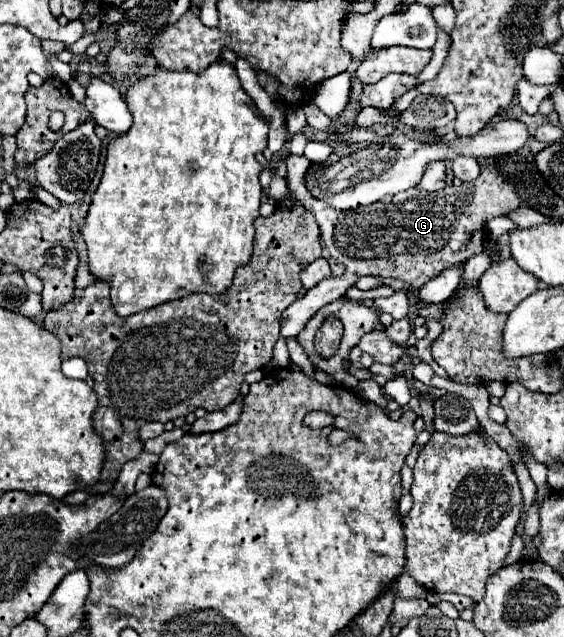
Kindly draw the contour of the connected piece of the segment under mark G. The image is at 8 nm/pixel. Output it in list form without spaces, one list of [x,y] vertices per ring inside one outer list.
[[[290,154],[286,158],[288,176],[286,182],[294,192],[296,200],[310,210],[320,226],[322,240],[330,250],[332,258],[346,266],[346,272],[338,278],[326,278],[314,288],[306,290],[304,296],[296,298],[282,314],[280,334],[284,338],[298,336],[306,322],[322,306],[338,300],[360,276],[380,276],[380,278],[398,278],[406,284],[420,288],[430,278],[438,276],[444,268],[454,264],[466,264],[466,260],[482,250],[484,238],[472,240],[476,230],[484,230],[486,222],[494,216],[504,216],[510,210],[520,206],[516,192],[496,170],[482,170],[480,178],[474,182],[464,182],[460,188],[444,188],[436,194],[420,192],[410,188],[396,194],[390,202],[376,202],[364,210],[332,210],[322,200],[314,198],[304,186],[304,172],[308,170],[310,160],[306,156]]]

